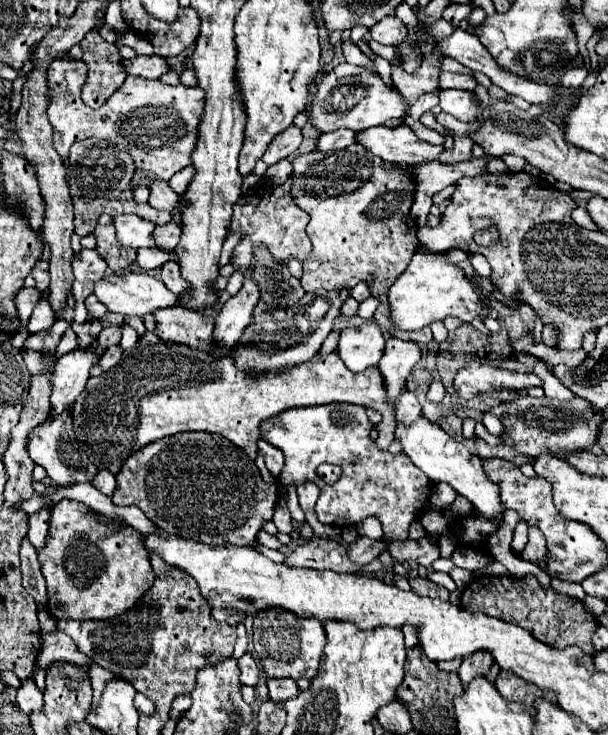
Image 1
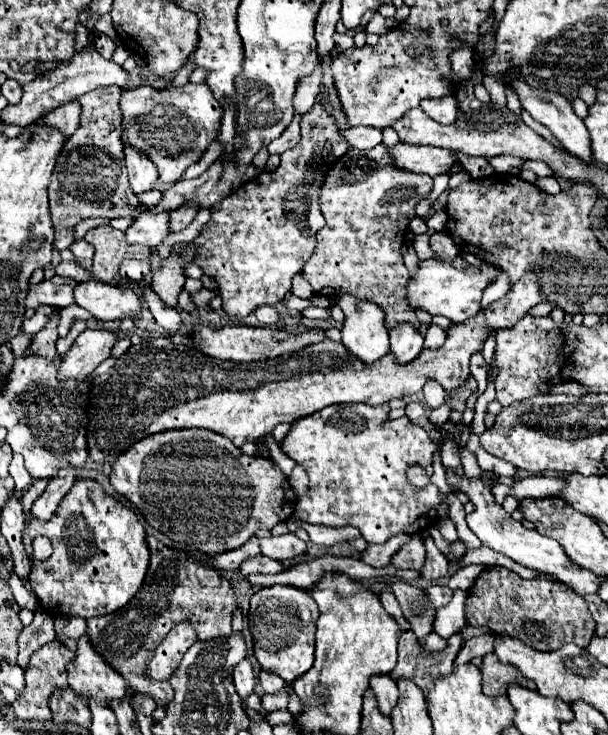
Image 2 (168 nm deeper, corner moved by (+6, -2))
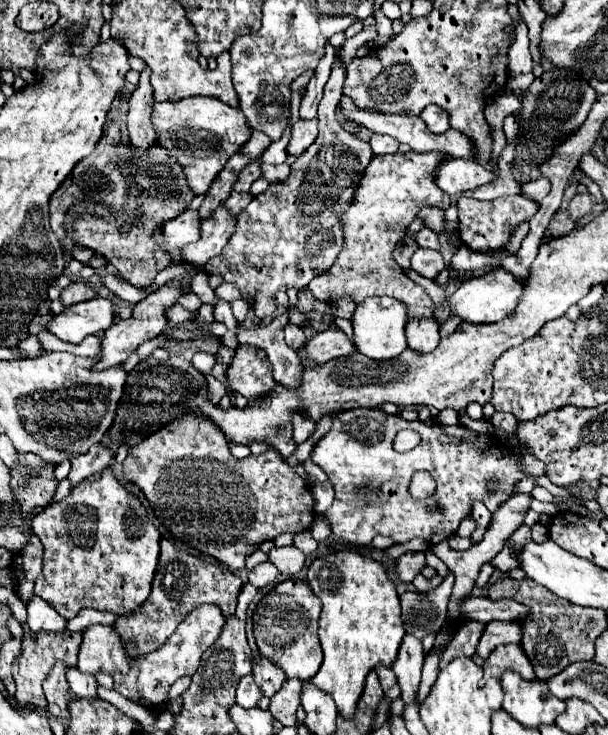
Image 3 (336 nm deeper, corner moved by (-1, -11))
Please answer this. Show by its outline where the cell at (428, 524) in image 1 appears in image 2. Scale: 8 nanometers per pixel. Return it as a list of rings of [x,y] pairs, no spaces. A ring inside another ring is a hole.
[[[425,531],[426,540],[426,559],[423,568],[420,570],[422,577],[430,581],[436,581],[446,577],[449,568],[449,562],[436,547],[433,538]]]

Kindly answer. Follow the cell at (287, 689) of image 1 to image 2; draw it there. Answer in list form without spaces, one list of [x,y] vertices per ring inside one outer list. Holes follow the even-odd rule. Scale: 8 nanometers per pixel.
[[[261,672],[259,682],[261,682],[265,694],[277,694],[285,686],[283,678],[279,678],[277,674],[271,674],[271,672]]]

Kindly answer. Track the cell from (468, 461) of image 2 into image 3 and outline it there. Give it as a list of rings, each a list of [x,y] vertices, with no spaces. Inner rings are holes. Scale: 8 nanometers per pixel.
[[[474,503],[474,511],[472,511],[472,519],[476,521],[476,531],[472,533],[472,543],[480,543],[482,541],[482,537],[484,537],[484,533],[486,533],[486,527],[488,527],[488,523],[490,523],[490,511],[486,509],[486,505],[484,503]]]

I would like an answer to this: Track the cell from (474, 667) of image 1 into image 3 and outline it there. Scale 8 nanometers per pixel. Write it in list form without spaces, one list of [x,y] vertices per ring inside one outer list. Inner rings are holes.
[[[490,621],[484,629],[484,635],[480,637],[478,649],[476,653],[486,659],[490,655],[490,651],[496,645],[506,645],[506,643],[520,643],[522,639],[522,627],[520,623],[504,623],[504,621]]]

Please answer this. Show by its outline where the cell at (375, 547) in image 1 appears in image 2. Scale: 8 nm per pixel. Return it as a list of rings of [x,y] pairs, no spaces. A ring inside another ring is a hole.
[[[399,534],[391,540],[387,540],[385,544],[369,544],[363,552],[361,552],[361,560],[369,566],[375,566],[375,568],[381,568],[381,566],[387,566],[391,556],[411,540],[409,534]]]

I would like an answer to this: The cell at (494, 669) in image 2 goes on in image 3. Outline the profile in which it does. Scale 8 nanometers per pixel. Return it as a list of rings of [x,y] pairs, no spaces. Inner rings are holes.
[[[498,645],[490,657],[484,661],[482,665],[484,675],[486,677],[500,677],[506,669],[514,669],[516,673],[520,673],[524,679],[532,681],[534,671],[532,671],[532,663],[528,661],[526,653],[522,651],[520,645]]]

